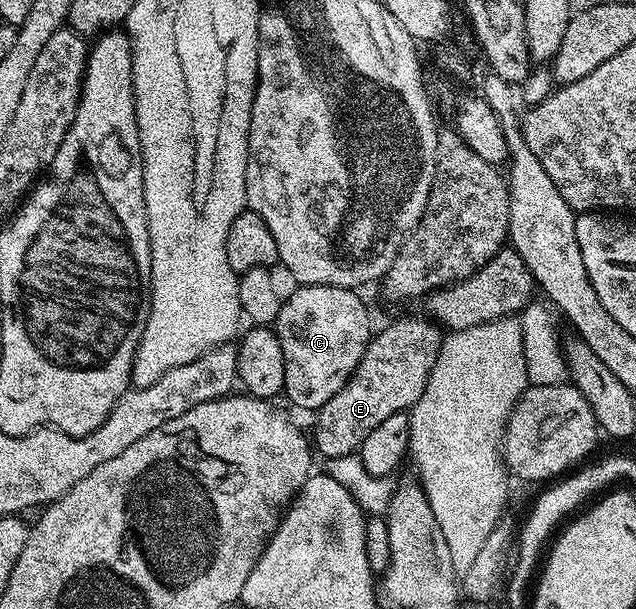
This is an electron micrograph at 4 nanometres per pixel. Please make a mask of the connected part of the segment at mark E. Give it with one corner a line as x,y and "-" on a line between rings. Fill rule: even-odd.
403,317
372,336
365,355
361,355
361,363
357,363
345,387
341,387
341,391
314,414
313,445
318,456
320,453
321,458
328,459
358,453
361,443
365,443
365,438
384,419
389,419
389,415
407,413
417,399
421,399
421,391
425,391
429,371
433,371
433,363
437,363
445,336
436,322
422,320

